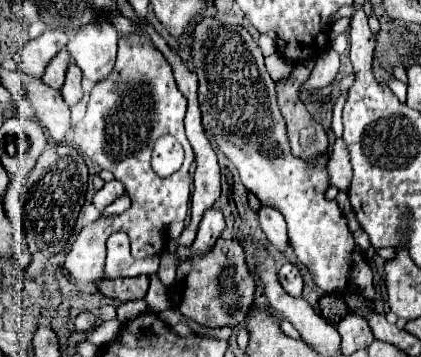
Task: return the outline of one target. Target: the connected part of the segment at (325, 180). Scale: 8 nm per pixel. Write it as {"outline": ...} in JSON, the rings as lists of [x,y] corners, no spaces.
{"outline":[[[198,18],[194,26],[194,44],[192,44],[192,58],[190,68],[198,74],[198,100],[202,108],[202,124],[216,140],[218,148],[230,158],[230,162],[238,168],[242,184],[258,196],[264,206],[276,208],[286,224],[290,244],[298,256],[298,260],[310,270],[312,280],[326,292],[326,294],[358,294],[374,312],[374,284],[372,284],[372,266],[366,262],[366,256],[354,242],[352,232],[348,230],[348,220],[338,208],[336,200],[326,200],[326,190],[330,186],[330,176],[326,170],[328,152],[324,156],[316,156],[316,160],[308,162],[296,158],[290,152],[290,142],[286,136],[286,120],[276,102],[276,82],[270,78],[264,66],[264,56],[244,26],[228,26],[218,22],[216,18]]]}

